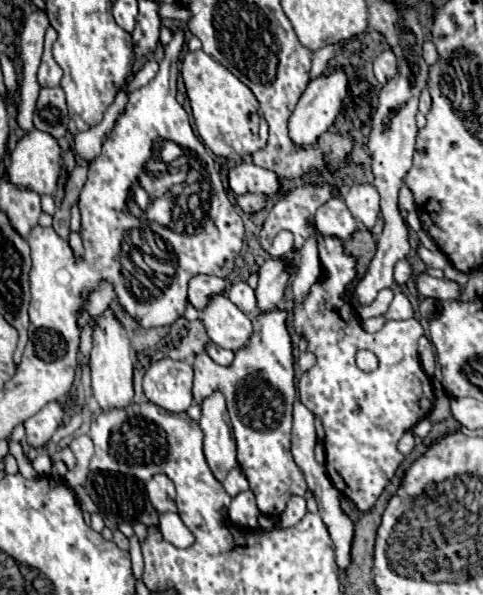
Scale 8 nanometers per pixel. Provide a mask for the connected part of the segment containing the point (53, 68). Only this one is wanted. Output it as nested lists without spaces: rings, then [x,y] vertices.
[[[48,27],[46,29],[46,41],[44,41],[44,55],[42,55],[42,63],[38,69],[40,87],[56,87],[56,85],[60,85],[60,79],[62,79],[62,69],[52,57],[52,45],[54,45],[56,37],[58,35],[56,35],[54,27]]]

